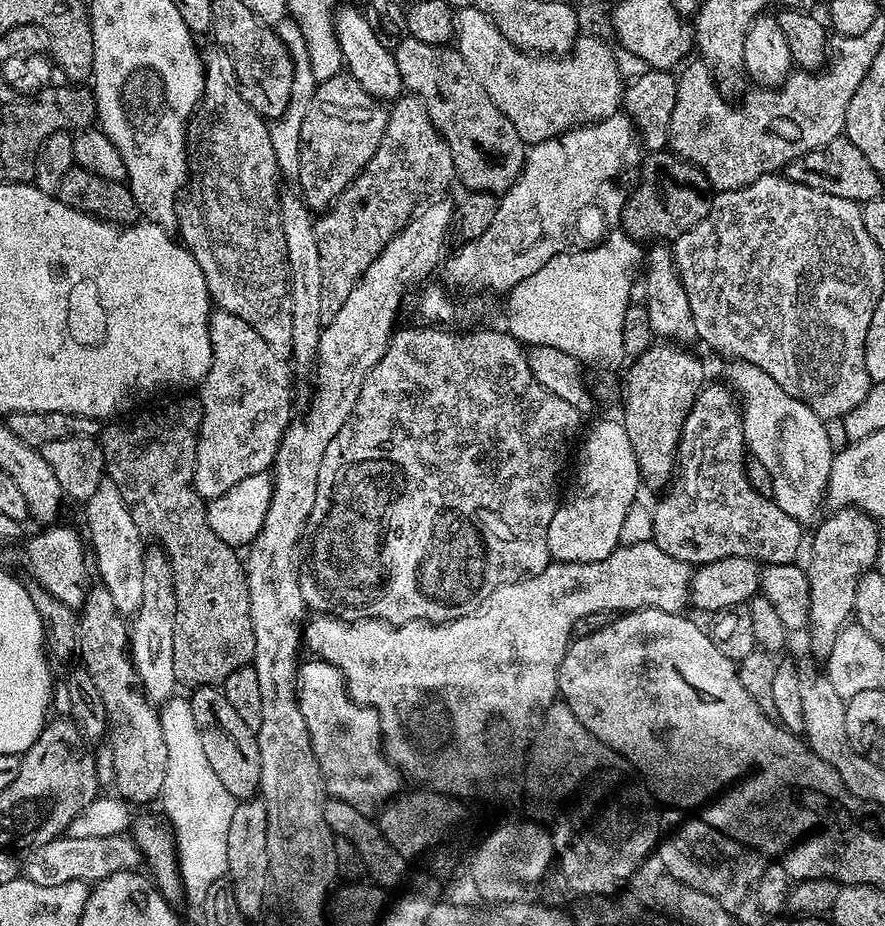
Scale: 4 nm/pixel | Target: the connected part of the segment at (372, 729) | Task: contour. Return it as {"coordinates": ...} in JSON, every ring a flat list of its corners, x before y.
{"coordinates":[[308,658,305,664,303,661,296,669,296,698,318,762,320,779,331,799,372,814,401,791,402,773,384,755,378,714,350,695,343,674,334,665,315,658]]}

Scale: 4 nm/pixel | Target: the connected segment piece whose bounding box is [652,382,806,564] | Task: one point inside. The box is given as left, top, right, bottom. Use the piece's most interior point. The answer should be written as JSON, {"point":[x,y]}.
{"point":[710,510]}

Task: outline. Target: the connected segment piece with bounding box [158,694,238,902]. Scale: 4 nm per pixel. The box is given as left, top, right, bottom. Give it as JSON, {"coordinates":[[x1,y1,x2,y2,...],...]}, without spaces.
{"coordinates":[[173,694,158,711,162,722,162,738,166,738,166,772,162,778,162,790,159,803,164,803,163,815,170,825,172,833,176,835,176,857,180,863,180,877,184,883,183,895,192,900,202,902,209,897,212,883,223,877,228,871,226,862,226,833,230,827,230,817,234,814,234,806,238,802,235,796,222,786,218,774,210,766,206,753,202,751,202,741,198,738,198,729,194,727,194,713,190,711,188,696]]}

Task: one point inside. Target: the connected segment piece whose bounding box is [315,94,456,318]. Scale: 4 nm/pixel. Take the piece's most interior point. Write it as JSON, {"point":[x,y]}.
{"point":[412,164]}

